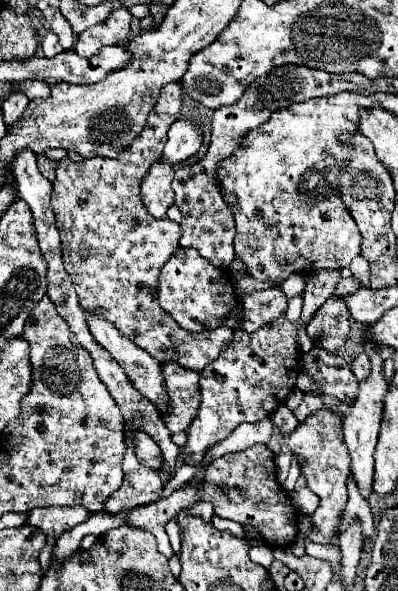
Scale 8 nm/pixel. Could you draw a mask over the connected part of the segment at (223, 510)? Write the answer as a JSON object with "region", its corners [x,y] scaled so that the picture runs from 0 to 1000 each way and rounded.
{"region":[[[641,751],[611,765],[565,768],[530,782],[515,792],[515,809],[505,819],[465,819],[440,829],[425,843],[394,846],[369,856],[344,856],[324,866],[319,887],[384,900],[399,920],[399,934],[420,944],[435,944],[435,927],[425,920],[425,907],[415,900],[415,887],[455,866],[455,860],[485,860],[500,849],[525,849],[540,860],[540,870],[555,876],[575,876],[606,887],[636,890],[656,914],[681,927],[711,927],[736,920],[746,907],[746,863],[726,846],[726,836],[701,822],[691,809],[691,782],[686,765],[671,751]]]}

